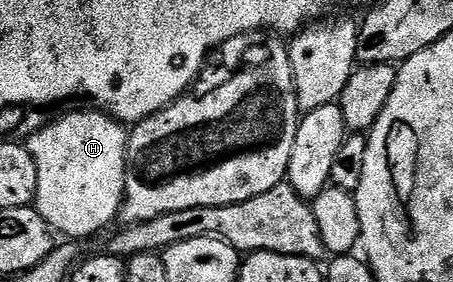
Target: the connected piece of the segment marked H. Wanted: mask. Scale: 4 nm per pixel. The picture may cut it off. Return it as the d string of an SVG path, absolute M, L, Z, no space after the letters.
M70 111L65 115L59 116L57 119L51 120L42 126L36 133L31 133L28 138L28 148L32 159L36 163L36 179L38 186L36 187L36 195L33 204L36 206L40 216L45 219L46 224L50 226L55 234L61 235L66 239L89 239L93 233L101 231L105 225L110 225L119 216L122 208L122 198L126 196L126 139L128 129L121 121L115 121L113 117L109 117L107 113L97 111Z

